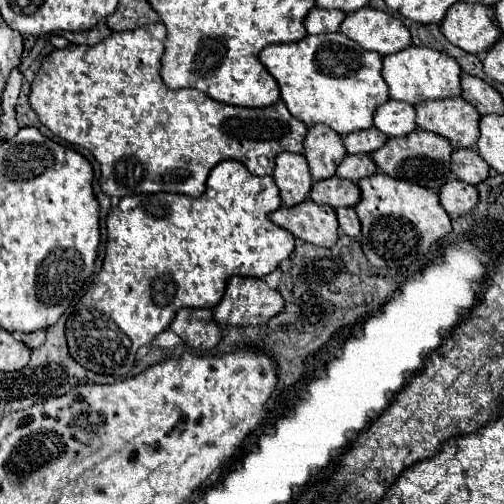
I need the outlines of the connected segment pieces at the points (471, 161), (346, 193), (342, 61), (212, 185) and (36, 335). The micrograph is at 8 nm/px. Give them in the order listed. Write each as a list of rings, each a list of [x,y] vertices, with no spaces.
[[[458,149],[452,153],[452,173],[470,185],[478,185],[488,177],[488,163],[474,149]]]
[[[340,177],[316,181],[310,191],[310,199],[330,207],[354,207],[360,201],[360,189],[356,183]]]
[[[340,33],[306,35],[296,43],[268,45],[260,51],[258,61],[276,79],[288,111],[308,127],[324,123],[338,135],[368,129],[372,111],[388,99],[388,85],[380,75],[382,55],[360,49]]]
[[[240,161],[218,163],[210,171],[206,191],[200,197],[152,193],[120,199],[106,217],[108,239],[102,269],[66,321],[66,341],[72,359],[88,371],[126,377],[134,367],[136,351],[168,329],[178,309],[216,307],[224,295],[226,279],[232,275],[266,277],[294,251],[294,235],[268,219],[268,213],[276,211],[280,203],[274,179],[252,175]]]
[[[34,331],[34,333],[26,333],[26,335],[22,335],[22,341],[24,341],[30,349],[40,347],[40,345],[44,343],[44,339],[46,339],[44,331]]]

